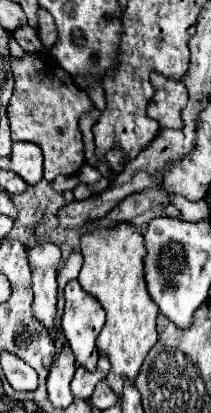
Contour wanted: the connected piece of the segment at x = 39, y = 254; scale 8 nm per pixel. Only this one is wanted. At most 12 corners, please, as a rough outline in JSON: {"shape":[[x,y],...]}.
{"shape":[[55,244],[27,246],[33,314],[57,338]]}

